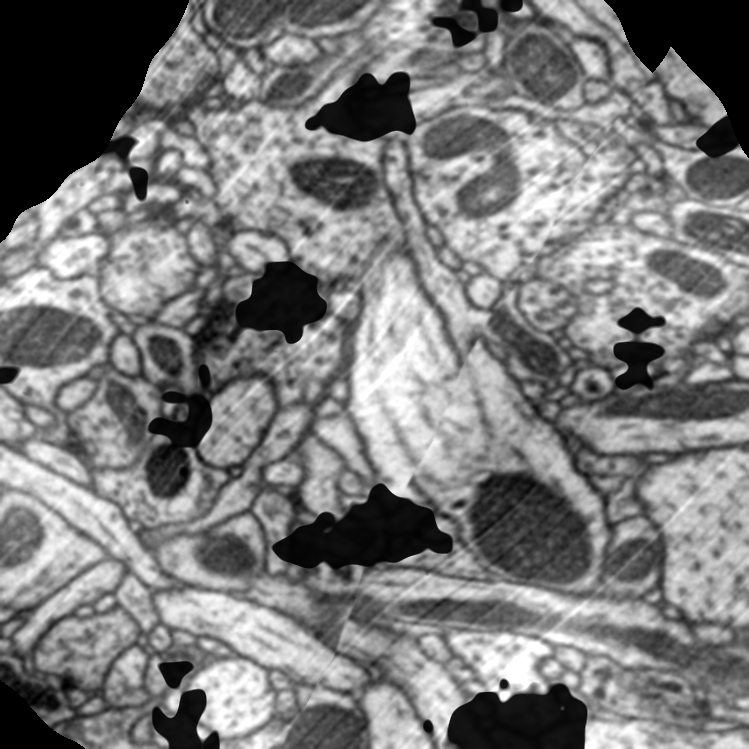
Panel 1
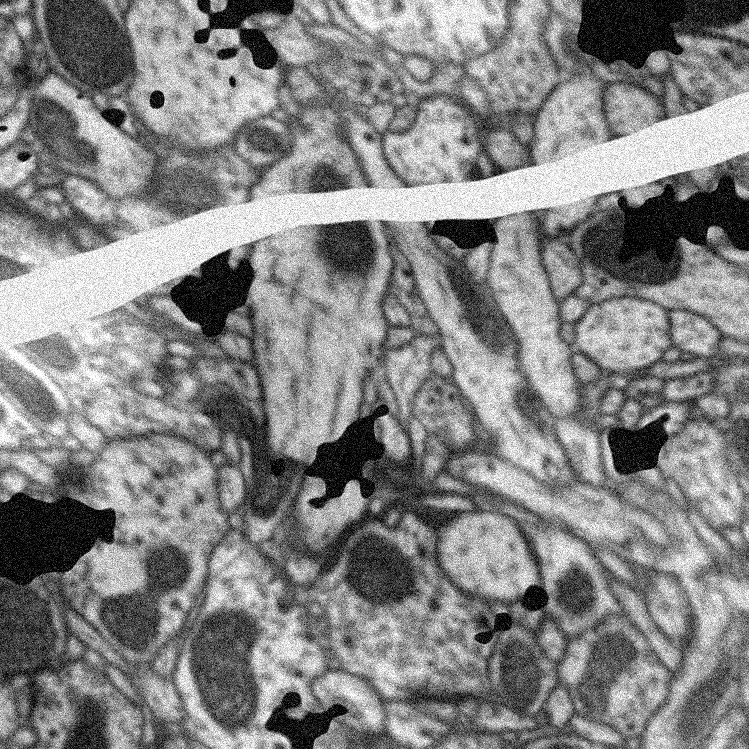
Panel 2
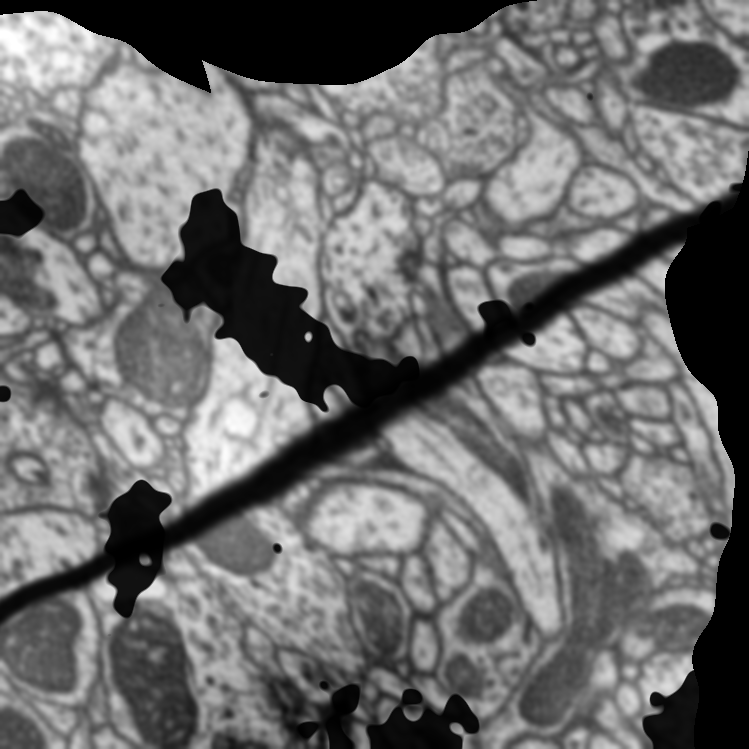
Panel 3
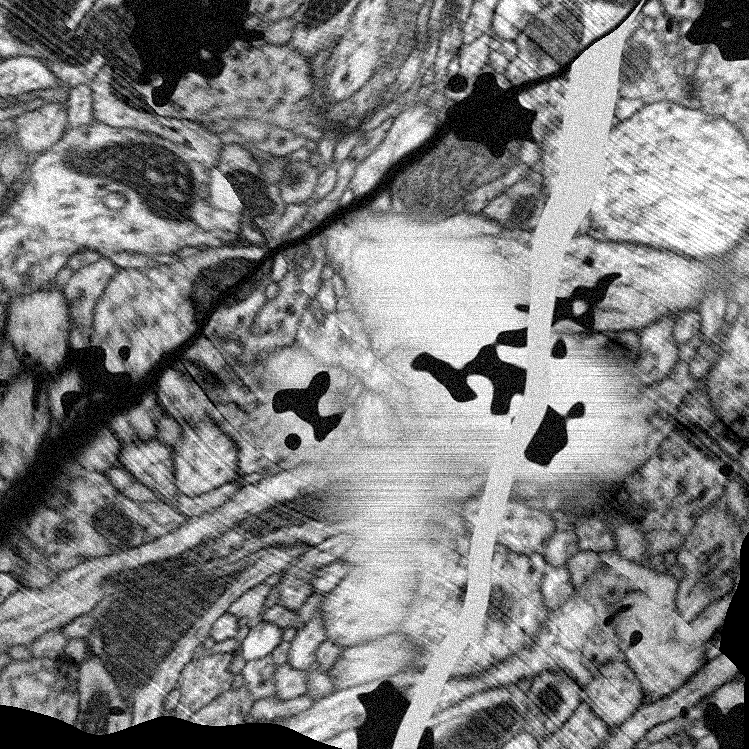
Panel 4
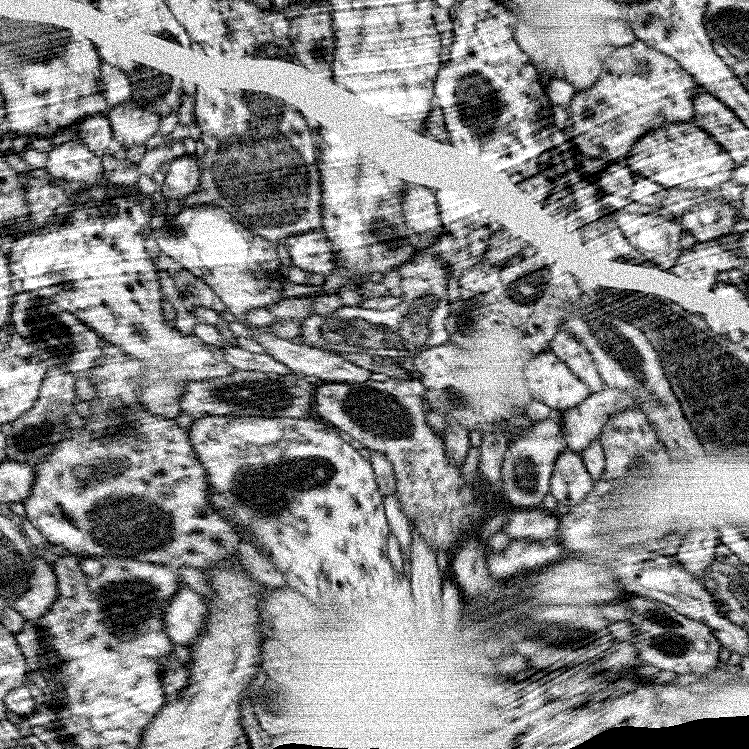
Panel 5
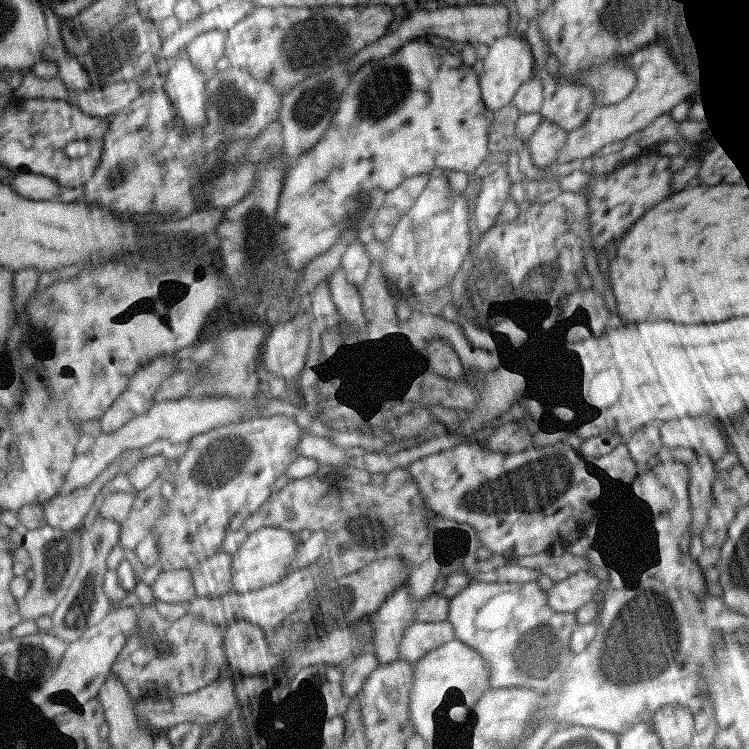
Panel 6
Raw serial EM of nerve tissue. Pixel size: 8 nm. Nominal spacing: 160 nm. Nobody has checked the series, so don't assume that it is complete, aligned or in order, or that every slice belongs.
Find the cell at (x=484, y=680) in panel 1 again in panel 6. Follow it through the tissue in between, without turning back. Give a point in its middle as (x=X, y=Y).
(x=535, y=501)

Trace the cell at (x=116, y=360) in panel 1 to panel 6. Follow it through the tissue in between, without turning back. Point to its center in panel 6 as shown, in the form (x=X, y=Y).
(x=173, y=587)

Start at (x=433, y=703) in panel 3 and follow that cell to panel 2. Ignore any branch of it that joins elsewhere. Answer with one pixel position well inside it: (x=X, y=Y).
(x=602, y=735)

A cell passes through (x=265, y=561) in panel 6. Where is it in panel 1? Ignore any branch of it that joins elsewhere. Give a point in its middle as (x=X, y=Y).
(x=233, y=423)

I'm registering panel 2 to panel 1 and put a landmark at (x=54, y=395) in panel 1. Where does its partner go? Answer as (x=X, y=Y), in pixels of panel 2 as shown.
(x=639, y=746)

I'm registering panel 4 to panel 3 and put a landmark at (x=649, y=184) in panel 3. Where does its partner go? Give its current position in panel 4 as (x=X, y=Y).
(x=615, y=731)

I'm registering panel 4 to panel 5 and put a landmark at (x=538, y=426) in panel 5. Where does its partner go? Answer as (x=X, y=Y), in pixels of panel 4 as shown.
(x=161, y=431)

